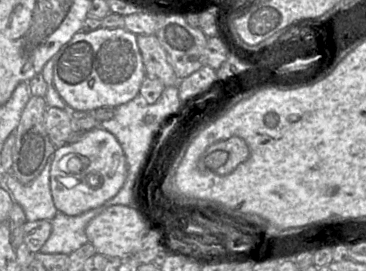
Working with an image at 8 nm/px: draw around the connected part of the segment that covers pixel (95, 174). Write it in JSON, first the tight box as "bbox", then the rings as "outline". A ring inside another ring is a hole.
{"bbox":[50,123,127,216],"outline":[[[98,123],[80,141],[56,148],[50,170],[54,205],[59,212],[69,216],[77,216],[99,207],[120,191],[127,174],[127,161],[120,143]]]}

